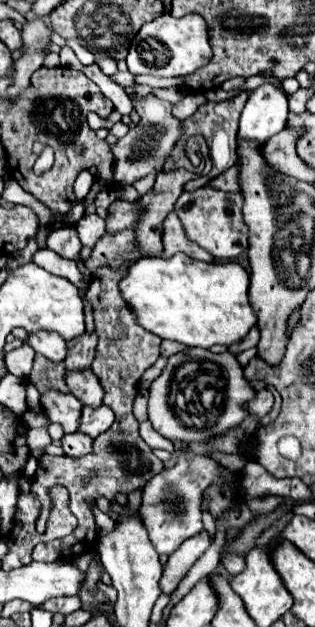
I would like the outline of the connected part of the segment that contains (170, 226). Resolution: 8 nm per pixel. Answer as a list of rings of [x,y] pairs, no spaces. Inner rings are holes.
[[[170,213],[168,219],[164,221],[162,241],[164,241],[164,253],[162,253],[162,257],[172,257],[172,255],[176,255],[176,253],[186,253],[186,255],[192,257],[192,259],[202,259],[202,261],[206,261],[206,263],[216,261],[208,251],[200,249],[194,241],[190,241],[190,239],[184,235],[182,221],[178,219],[176,213]]]

